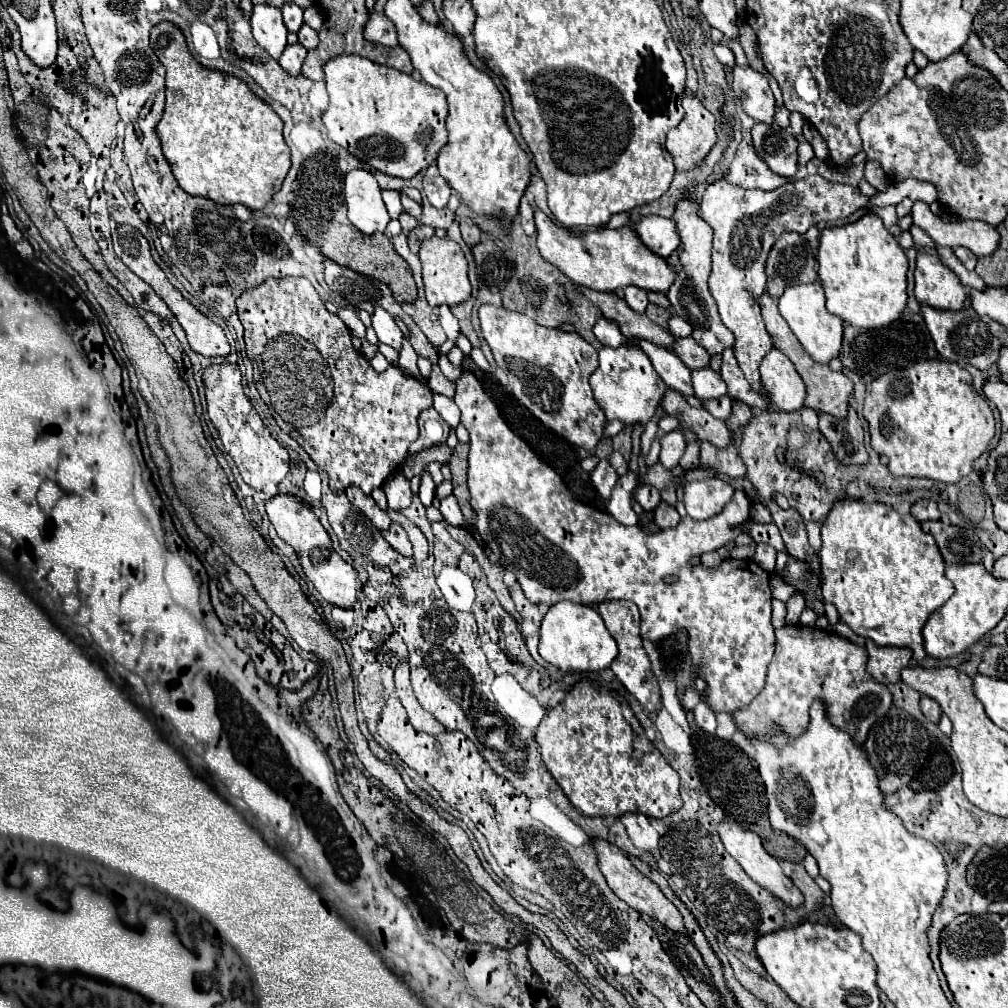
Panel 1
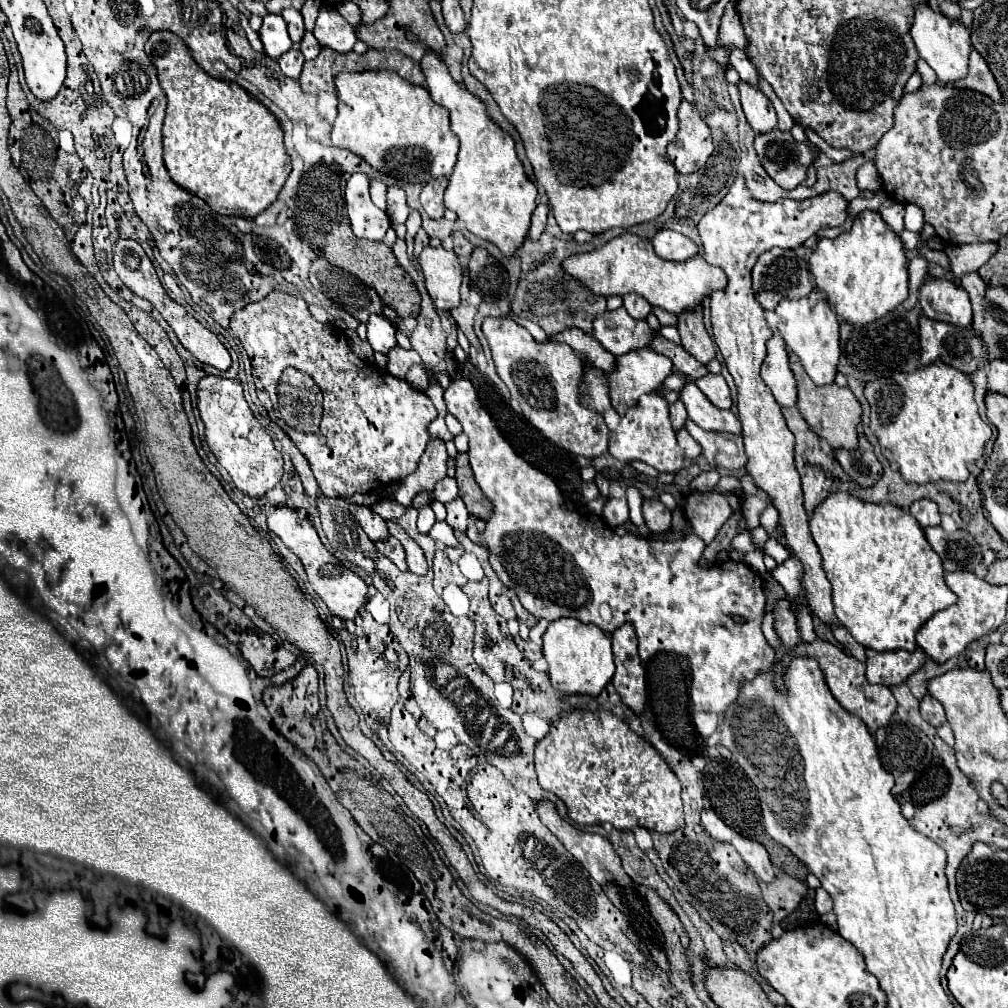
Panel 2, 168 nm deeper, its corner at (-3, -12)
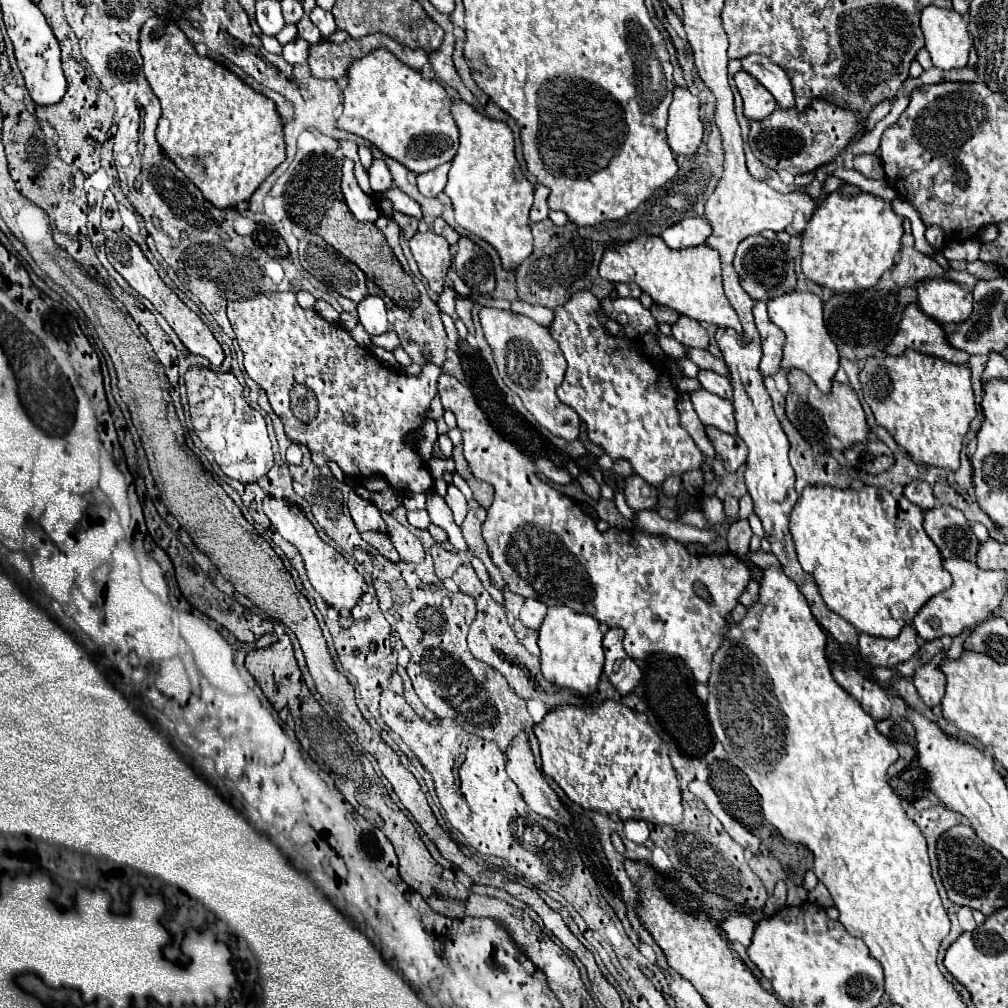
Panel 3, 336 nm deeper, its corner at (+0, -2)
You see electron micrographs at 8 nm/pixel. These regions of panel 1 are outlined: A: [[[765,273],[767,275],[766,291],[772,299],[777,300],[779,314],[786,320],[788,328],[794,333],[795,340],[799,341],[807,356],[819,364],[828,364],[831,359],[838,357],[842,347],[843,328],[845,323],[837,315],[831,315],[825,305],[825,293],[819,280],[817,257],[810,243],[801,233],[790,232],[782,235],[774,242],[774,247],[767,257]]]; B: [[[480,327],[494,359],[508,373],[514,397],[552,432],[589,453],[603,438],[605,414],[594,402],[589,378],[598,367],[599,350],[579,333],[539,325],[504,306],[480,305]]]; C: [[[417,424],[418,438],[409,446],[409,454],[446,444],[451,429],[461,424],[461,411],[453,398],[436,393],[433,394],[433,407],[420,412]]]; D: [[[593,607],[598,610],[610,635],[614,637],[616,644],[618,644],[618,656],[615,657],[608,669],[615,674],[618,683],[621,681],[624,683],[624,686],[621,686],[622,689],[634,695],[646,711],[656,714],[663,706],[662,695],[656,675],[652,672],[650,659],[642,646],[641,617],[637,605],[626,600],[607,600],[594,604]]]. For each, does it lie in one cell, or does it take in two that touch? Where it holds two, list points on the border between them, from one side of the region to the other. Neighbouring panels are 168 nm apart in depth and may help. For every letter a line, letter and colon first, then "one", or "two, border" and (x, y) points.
A: two, border (818, 279), (809, 283), (790, 284), (778, 300)
B: one
C: two, border (433, 407), (441, 418), (451, 428)
D: one

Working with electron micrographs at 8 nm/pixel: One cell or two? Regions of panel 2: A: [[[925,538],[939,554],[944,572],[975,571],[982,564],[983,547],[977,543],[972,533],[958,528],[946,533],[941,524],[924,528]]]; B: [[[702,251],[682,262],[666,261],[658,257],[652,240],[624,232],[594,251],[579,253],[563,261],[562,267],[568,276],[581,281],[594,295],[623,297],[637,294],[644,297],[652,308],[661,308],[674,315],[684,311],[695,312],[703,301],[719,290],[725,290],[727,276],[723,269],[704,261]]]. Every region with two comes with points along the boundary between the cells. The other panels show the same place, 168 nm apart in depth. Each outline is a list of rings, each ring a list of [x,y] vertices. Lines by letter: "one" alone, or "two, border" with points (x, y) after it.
A: one
B: one

